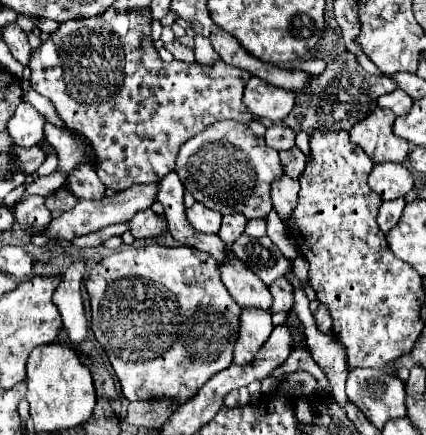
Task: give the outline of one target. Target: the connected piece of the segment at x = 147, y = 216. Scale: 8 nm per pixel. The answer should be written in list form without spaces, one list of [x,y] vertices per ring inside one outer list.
[[[146,209],[146,211],[138,211],[138,215],[134,215],[134,219],[128,221],[128,227],[134,239],[144,239],[166,231],[166,221],[158,217],[152,209]]]

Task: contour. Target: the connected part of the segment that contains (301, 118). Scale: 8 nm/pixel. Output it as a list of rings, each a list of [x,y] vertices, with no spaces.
[[[342,53],[332,63],[328,63],[322,77],[312,77],[308,83],[308,95],[296,93],[296,105],[290,111],[290,115],[284,119],[284,123],[294,131],[306,131],[312,135],[314,129],[322,131],[350,131],[352,125],[356,125],[360,119],[370,115],[372,109],[376,109],[376,99],[380,95],[392,93],[398,85],[390,77],[376,77],[368,75],[358,59],[354,59],[354,53]]]

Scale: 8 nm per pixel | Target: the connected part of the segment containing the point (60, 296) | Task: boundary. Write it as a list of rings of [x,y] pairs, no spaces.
[[[86,259],[74,261],[64,271],[62,283],[54,291],[54,305],[58,307],[58,311],[62,315],[64,331],[68,333],[72,345],[86,341],[86,337],[88,337],[86,313],[84,313],[84,305],[82,305],[82,295],[80,295],[84,267],[86,267]]]

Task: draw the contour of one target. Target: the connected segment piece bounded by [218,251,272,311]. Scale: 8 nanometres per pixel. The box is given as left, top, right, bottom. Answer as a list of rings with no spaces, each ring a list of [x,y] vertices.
[[[230,251],[230,263],[222,267],[218,263],[222,283],[226,285],[228,293],[234,297],[234,301],[240,307],[258,307],[258,309],[270,309],[272,305],[272,295],[268,287],[246,267],[246,263],[234,259],[234,253]]]

